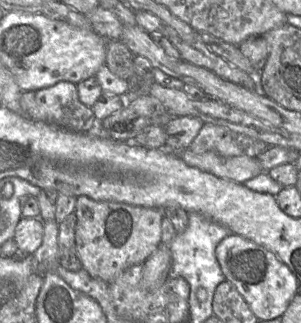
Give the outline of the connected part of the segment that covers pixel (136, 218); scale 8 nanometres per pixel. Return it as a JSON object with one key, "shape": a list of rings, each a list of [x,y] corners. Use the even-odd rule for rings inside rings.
{"shape":[[[79,196],[75,205],[76,249],[83,268],[107,283],[131,266],[143,264],[161,244],[162,209]]]}

